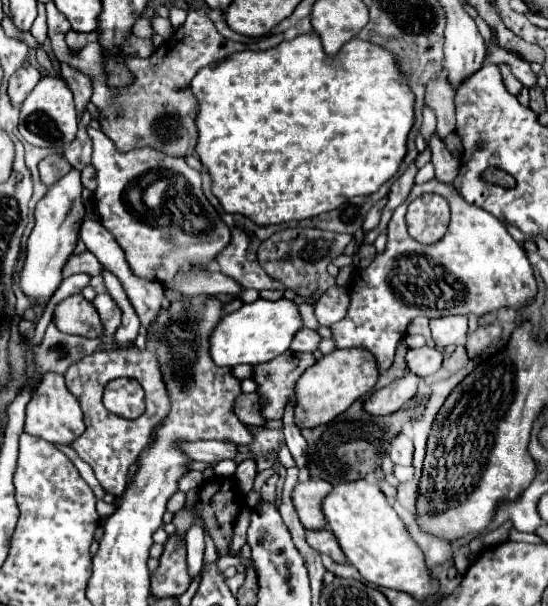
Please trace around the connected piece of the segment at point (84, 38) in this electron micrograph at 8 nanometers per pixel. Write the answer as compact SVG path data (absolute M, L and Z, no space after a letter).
M99 29L93 31L93 33L77 33L77 31L69 31L69 33L67 33L67 45L69 45L69 49L73 49L73 51L85 47L85 45L91 43L91 41L99 41Z

